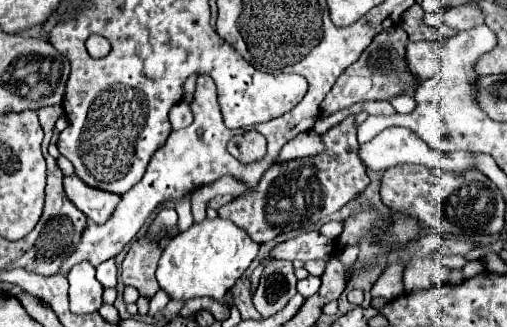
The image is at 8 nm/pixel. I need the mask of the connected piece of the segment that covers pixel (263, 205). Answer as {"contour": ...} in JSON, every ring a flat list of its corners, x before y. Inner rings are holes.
{"contour":[[350,113,344,121,330,127,326,133,322,133,320,139,324,143,322,153,272,165,270,171,266,171,266,175,260,179,254,193,248,193,220,207,218,215,242,227,254,241,266,243,280,233,302,229,304,221,306,227,310,227,336,213,342,205,362,193,370,183,366,167,356,155,356,113]]}

